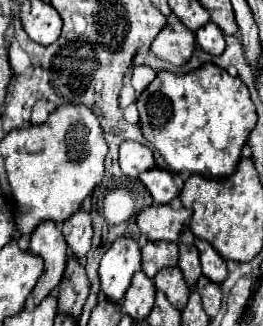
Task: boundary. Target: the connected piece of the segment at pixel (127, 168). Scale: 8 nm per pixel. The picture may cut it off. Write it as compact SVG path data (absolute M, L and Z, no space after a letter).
M124 142L120 144L120 168L126 176L136 178L148 168L154 168L152 150L138 142Z

